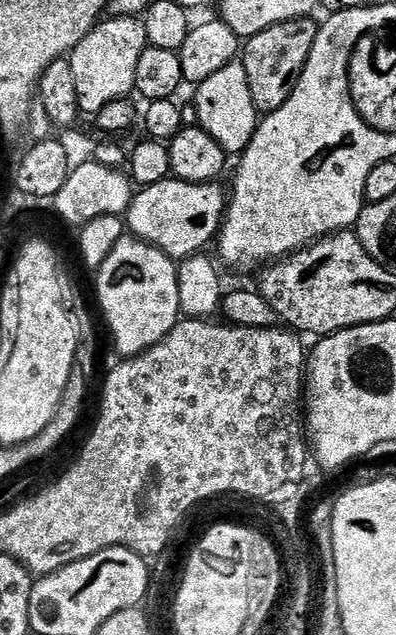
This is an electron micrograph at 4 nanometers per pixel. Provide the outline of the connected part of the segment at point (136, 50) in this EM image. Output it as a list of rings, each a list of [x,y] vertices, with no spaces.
[[[133,16],[104,19],[96,24],[89,34],[85,34],[85,38],[81,38],[79,45],[69,53],[74,85],[77,90],[79,112],[83,114],[85,112],[96,114],[110,103],[117,102],[118,100],[127,100],[135,92],[137,61],[141,59],[141,54],[147,47],[149,45],[147,43],[146,26],[143,22],[137,23],[136,17]]]

